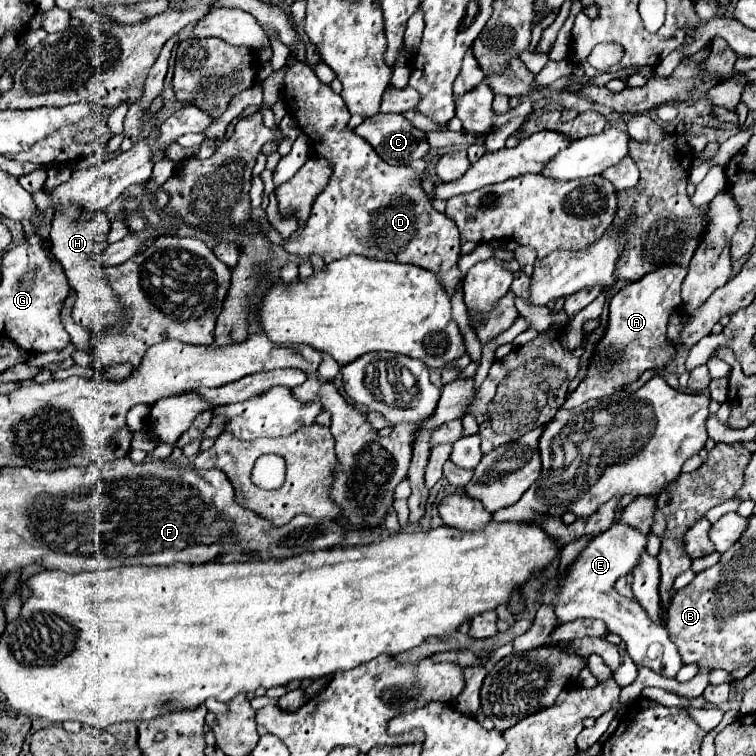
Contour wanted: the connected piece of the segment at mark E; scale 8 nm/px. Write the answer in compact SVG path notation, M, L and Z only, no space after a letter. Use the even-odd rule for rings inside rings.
M626 524L612 526L602 536L596 536L564 572L556 572L556 576L542 588L542 604L552 606L560 622L572 622L576 618L604 620L608 624L608 630L612 634L618 634L626 642L626 652L630 654L634 664L648 666L658 674L674 678L682 666L682 658L674 642L668 638L666 628L650 620L650 616L646 616L644 608L636 600L624 598L614 590L614 582L620 576L632 572L644 548L644 534Z

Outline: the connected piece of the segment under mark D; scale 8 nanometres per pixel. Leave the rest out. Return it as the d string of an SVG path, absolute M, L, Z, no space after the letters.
M292 54L286 64L286 106L296 114L298 124L310 138L314 154L334 162L334 174L316 198L302 232L292 234L282 242L284 250L300 258L318 254L326 264L348 254L416 264L434 272L444 292L452 296L464 280L464 274L458 270L462 244L456 224L432 208L432 202L418 184L416 170L410 166L386 164L364 138L348 130L346 124L352 114L340 94L328 84L322 84L314 70L304 62L298 62Z

